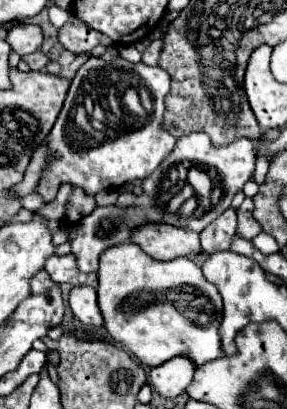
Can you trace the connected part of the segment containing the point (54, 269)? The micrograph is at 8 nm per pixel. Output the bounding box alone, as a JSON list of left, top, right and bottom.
[45,255,97,289]

